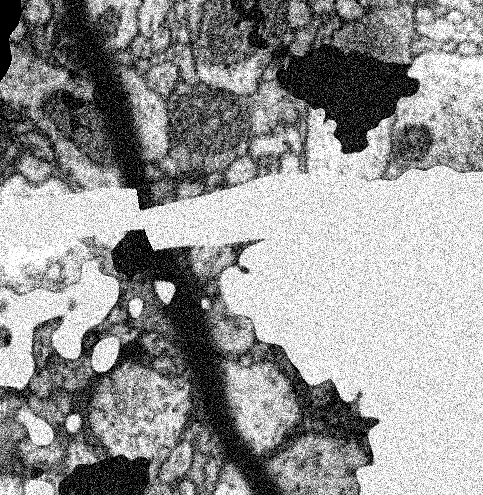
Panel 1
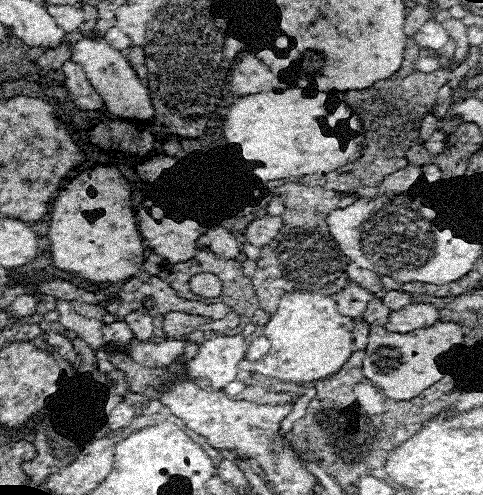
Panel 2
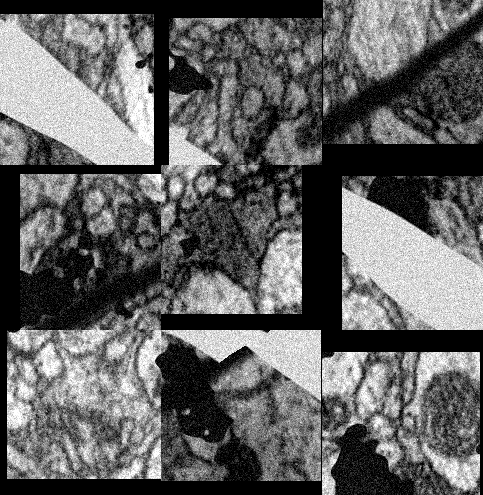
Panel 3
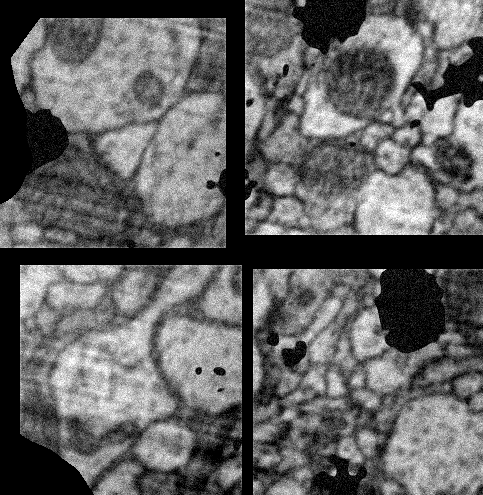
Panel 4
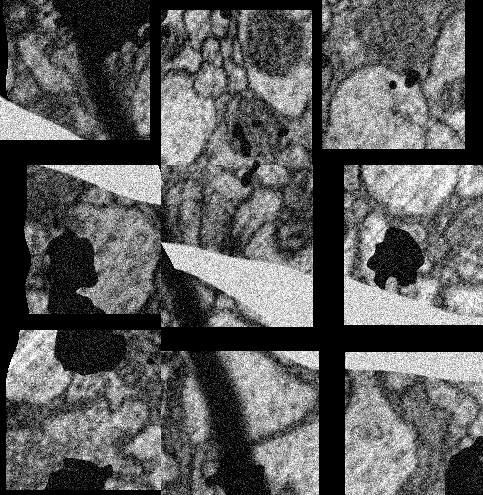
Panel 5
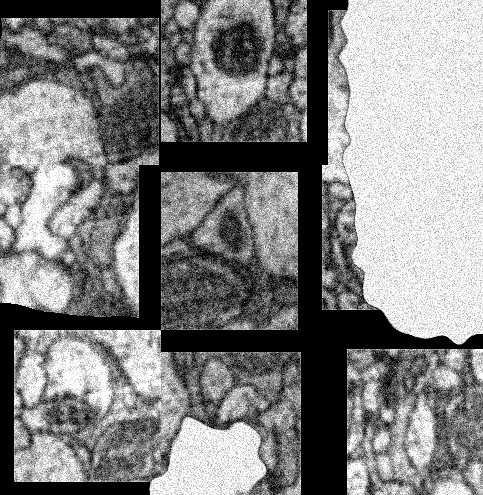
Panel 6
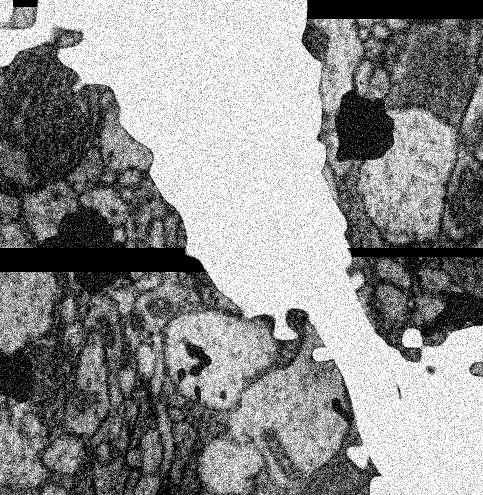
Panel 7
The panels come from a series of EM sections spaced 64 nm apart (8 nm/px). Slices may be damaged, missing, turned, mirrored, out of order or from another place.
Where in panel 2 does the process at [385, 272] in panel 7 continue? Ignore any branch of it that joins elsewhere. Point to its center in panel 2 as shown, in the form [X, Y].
[170, 147]

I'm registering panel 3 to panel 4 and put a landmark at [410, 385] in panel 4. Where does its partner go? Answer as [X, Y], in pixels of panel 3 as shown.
[409, 321]

